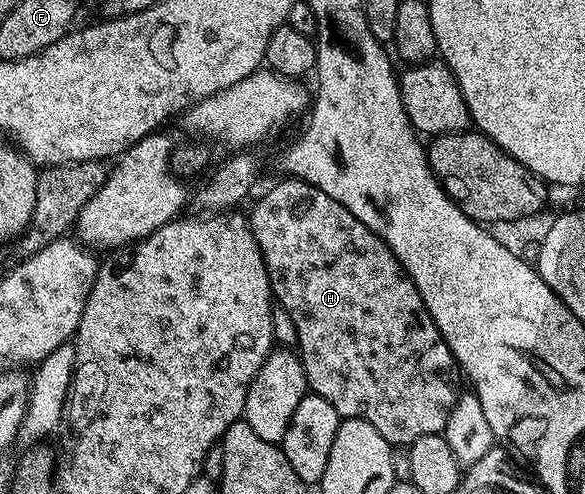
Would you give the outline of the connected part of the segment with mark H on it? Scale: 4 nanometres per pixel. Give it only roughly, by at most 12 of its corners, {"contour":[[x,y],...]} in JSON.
{"contour":[[286,177],[248,218],[307,388],[443,434],[454,354],[389,245]]}

